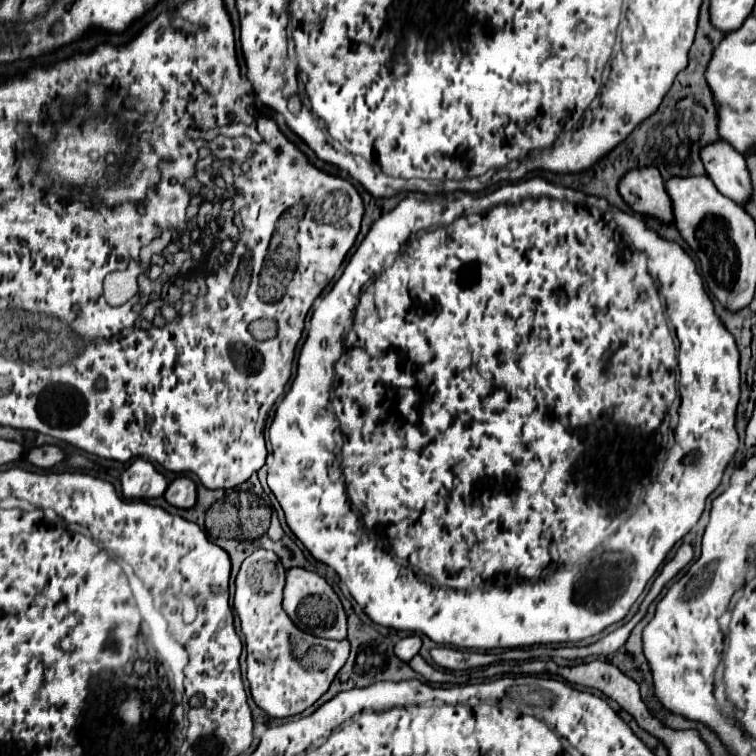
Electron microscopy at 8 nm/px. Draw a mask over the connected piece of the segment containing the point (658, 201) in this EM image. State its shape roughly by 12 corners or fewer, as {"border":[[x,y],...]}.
{"border":[[657,167],[633,169],[619,193],[633,211],[673,221]]}

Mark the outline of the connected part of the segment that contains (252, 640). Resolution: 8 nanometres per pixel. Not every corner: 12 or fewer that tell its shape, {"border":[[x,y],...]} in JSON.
{"border":[[257,549],[237,575],[253,701],[311,707],[349,657],[285,613],[287,571]]}

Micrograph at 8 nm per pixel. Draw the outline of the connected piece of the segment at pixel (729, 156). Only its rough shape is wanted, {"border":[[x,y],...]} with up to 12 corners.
{"border":[[721,139],[701,151],[723,195],[745,205],[753,185],[745,157]]}

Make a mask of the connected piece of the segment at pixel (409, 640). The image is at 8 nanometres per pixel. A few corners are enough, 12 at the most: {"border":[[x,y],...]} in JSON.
{"border":[[419,635],[405,637],[395,645],[401,661],[411,661],[421,649]]}

